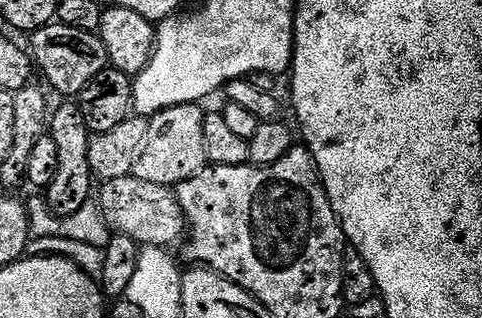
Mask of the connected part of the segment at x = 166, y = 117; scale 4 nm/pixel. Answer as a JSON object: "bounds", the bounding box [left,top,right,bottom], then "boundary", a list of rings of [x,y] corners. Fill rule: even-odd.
{"bounds":[131,104,208,187],"boundary":[[[198,104],[178,105],[156,113],[147,122],[147,134],[143,148],[135,160],[131,176],[145,183],[157,183],[174,187],[185,179],[193,179],[202,169],[208,168],[205,131],[203,130],[204,110]]]}

